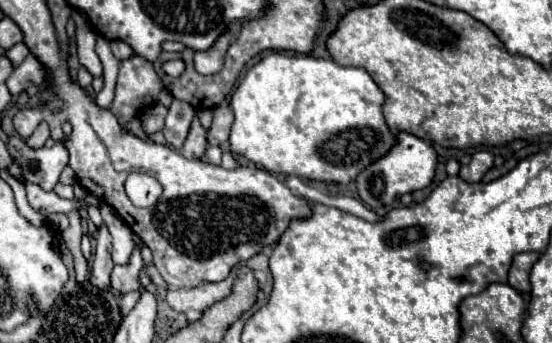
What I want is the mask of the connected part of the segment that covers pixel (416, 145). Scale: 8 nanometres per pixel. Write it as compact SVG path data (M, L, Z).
M398 133L398 143L392 147L392 151L372 163L368 169L364 169L356 183L358 183L358 193L362 203L366 203L370 209L380 209L386 205L392 205L396 197L404 193L412 193L418 189L424 189L430 185L434 177L434 165L436 165L436 151L432 149L430 143L410 135L410 133Z

